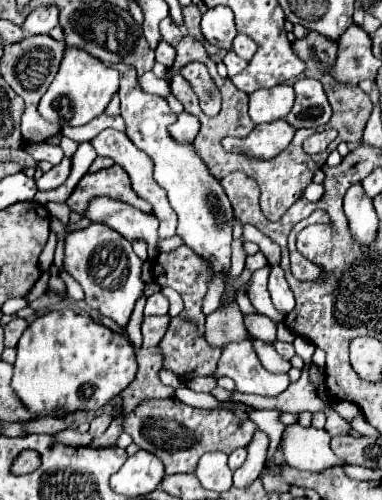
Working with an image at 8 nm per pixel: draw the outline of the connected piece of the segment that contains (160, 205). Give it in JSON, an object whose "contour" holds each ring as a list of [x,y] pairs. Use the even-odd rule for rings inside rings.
{"contour":[[[105,129],[105,131],[101,131],[99,135],[93,138],[93,147],[95,151],[97,151],[97,155],[101,155],[101,157],[111,157],[117,165],[121,165],[121,167],[127,171],[129,179],[131,179],[133,191],[135,191],[141,199],[145,199],[145,201],[151,203],[153,213],[159,217],[159,239],[173,237],[173,235],[175,235],[175,211],[171,209],[165,191],[163,191],[163,189],[155,183],[155,179],[153,179],[153,163],[151,163],[151,159],[149,159],[141,149],[137,149],[125,133],[117,131],[117,129]]]}

